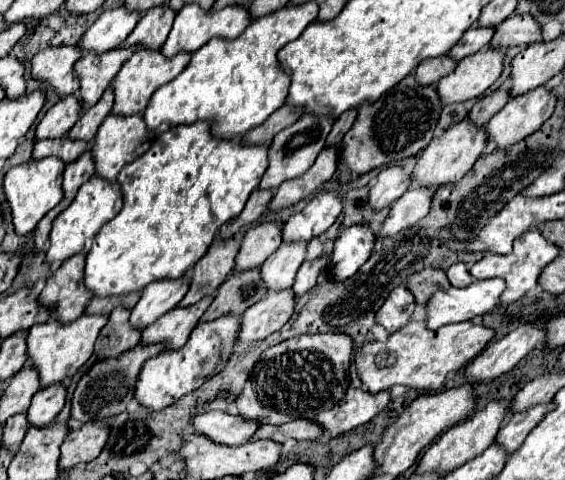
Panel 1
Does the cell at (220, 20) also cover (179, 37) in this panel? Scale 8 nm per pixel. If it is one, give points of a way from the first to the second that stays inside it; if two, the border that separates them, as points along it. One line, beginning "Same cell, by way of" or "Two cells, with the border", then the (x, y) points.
Same cell, by way of (205, 26), (196, 31)

